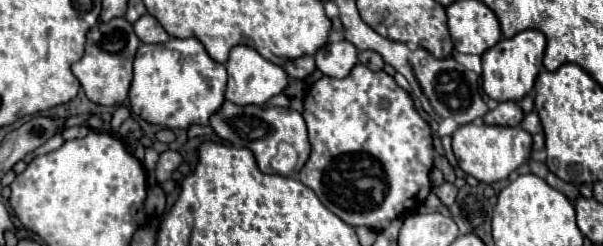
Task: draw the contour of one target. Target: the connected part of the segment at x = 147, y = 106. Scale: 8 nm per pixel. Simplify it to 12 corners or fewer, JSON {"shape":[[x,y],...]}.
{"shape":[[197,38],[141,44],[131,110],[209,126],[227,70]]}

